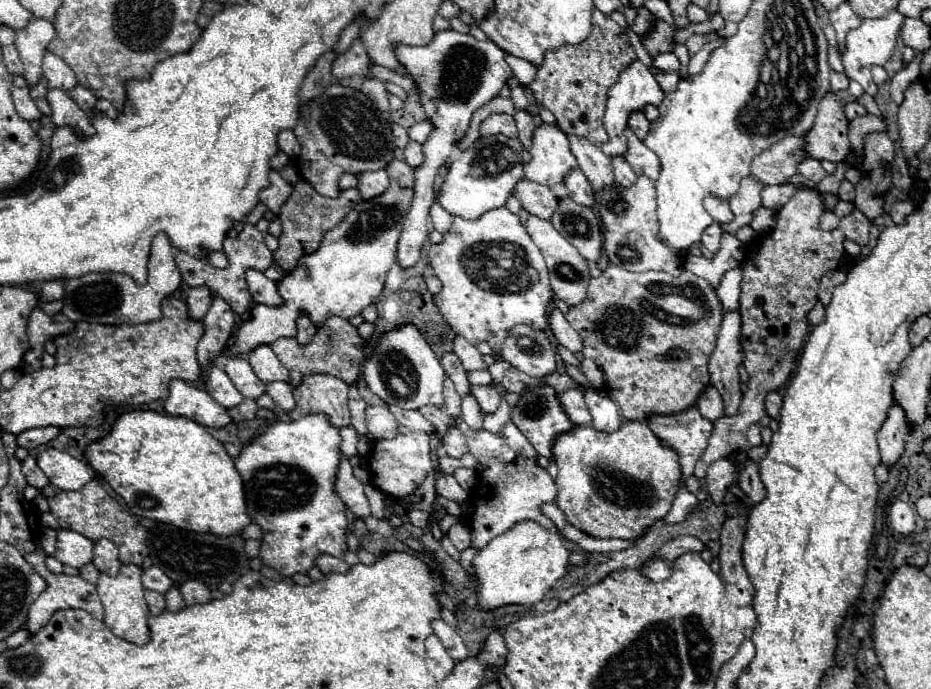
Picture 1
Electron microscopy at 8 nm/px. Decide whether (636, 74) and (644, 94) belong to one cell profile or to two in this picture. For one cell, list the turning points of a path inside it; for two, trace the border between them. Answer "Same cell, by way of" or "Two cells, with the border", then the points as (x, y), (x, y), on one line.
Same cell, by way of (640, 98)

